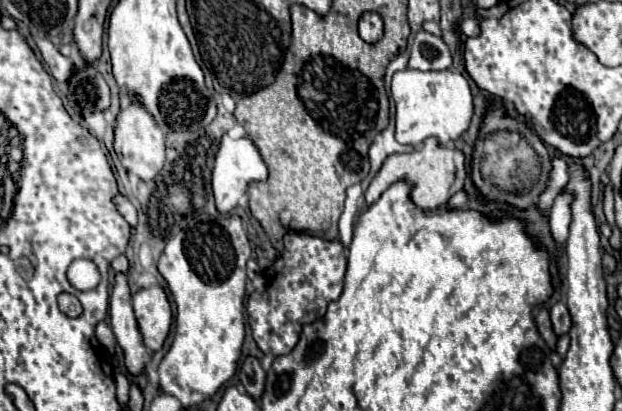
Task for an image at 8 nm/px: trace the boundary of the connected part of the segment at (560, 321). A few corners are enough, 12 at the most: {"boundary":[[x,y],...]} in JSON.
{"boundary":[[565,302],[551,306],[551,322],[557,336],[571,330],[571,314]]}

